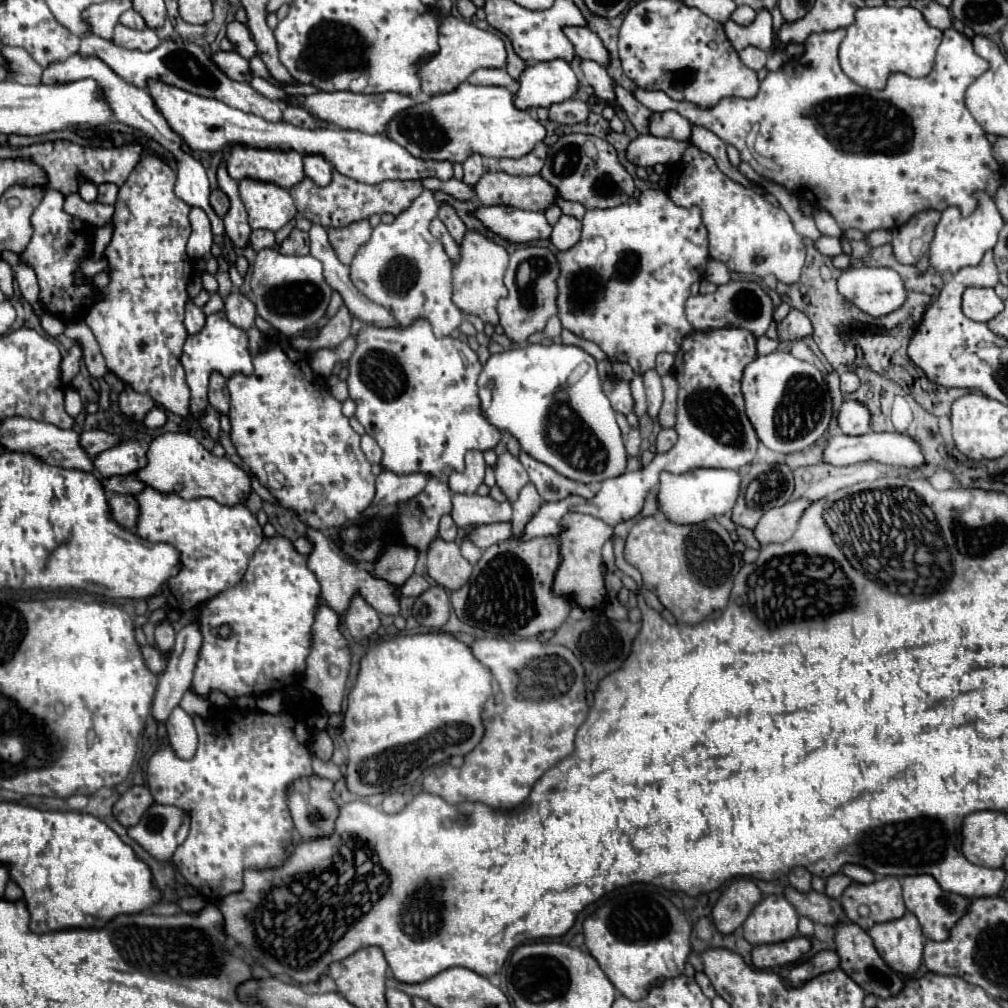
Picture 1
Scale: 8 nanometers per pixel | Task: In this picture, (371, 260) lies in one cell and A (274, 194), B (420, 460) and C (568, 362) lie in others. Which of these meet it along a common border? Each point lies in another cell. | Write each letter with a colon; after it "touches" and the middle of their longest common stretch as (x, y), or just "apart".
A: apart
B: touches (429, 325)
C: apart

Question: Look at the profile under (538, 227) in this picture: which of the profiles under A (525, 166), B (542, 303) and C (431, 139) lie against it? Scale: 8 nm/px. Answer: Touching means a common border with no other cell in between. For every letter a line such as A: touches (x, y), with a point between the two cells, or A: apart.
A: apart
B: touches (527, 244)
C: apart

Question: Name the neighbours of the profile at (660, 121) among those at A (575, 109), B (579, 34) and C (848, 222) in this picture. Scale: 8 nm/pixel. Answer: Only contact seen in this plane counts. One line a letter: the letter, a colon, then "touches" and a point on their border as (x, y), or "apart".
A: apart
B: apart
C: touches (677, 113)

